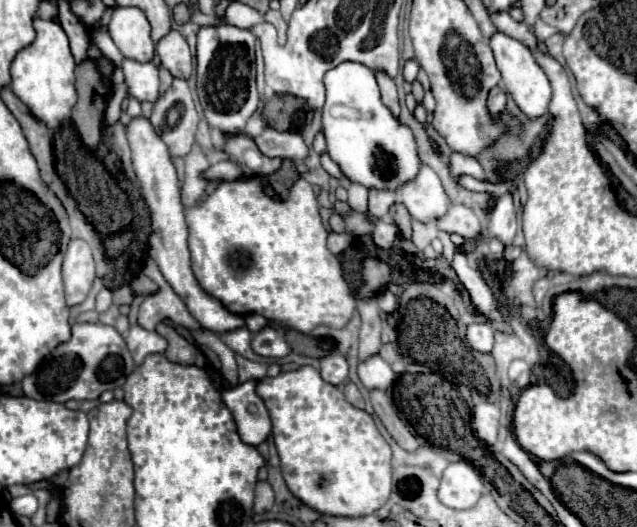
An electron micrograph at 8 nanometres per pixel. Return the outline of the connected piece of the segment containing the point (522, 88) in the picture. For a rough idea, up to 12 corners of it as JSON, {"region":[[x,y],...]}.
{"region":[[506,33],[490,39],[506,93],[542,117],[550,83],[534,53]]}

